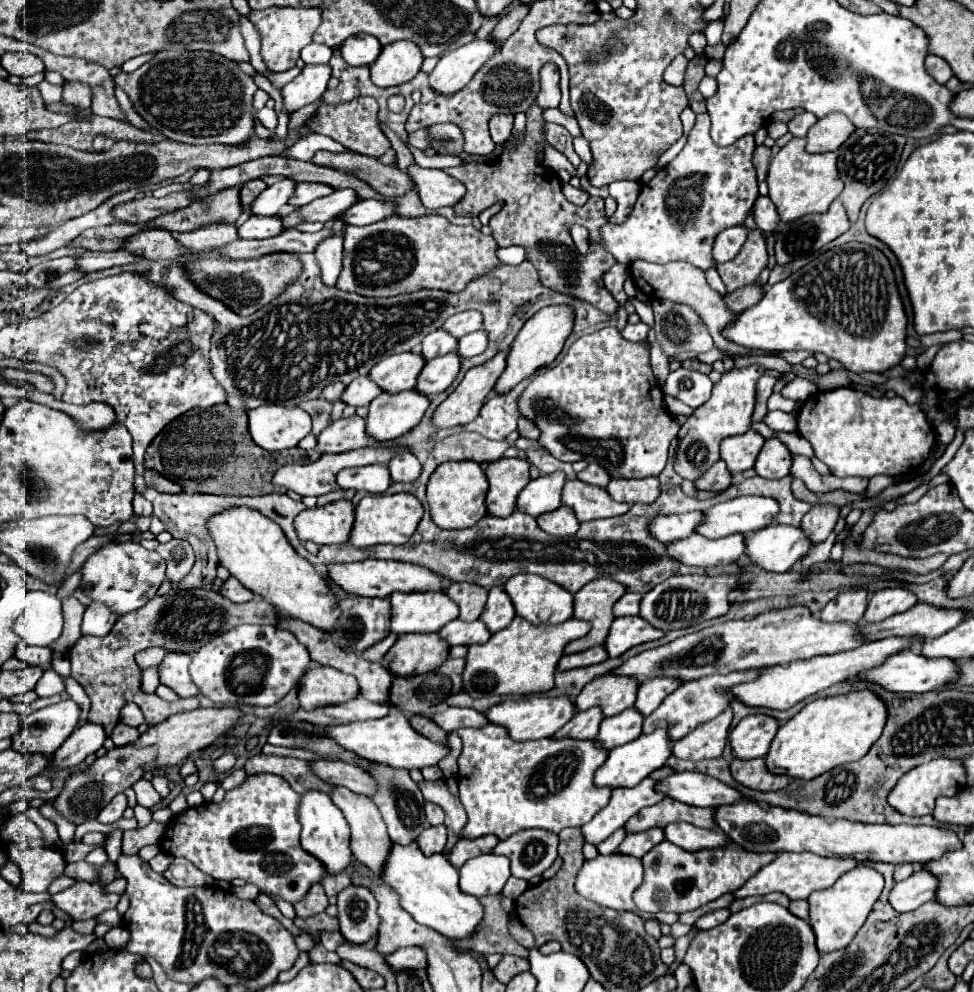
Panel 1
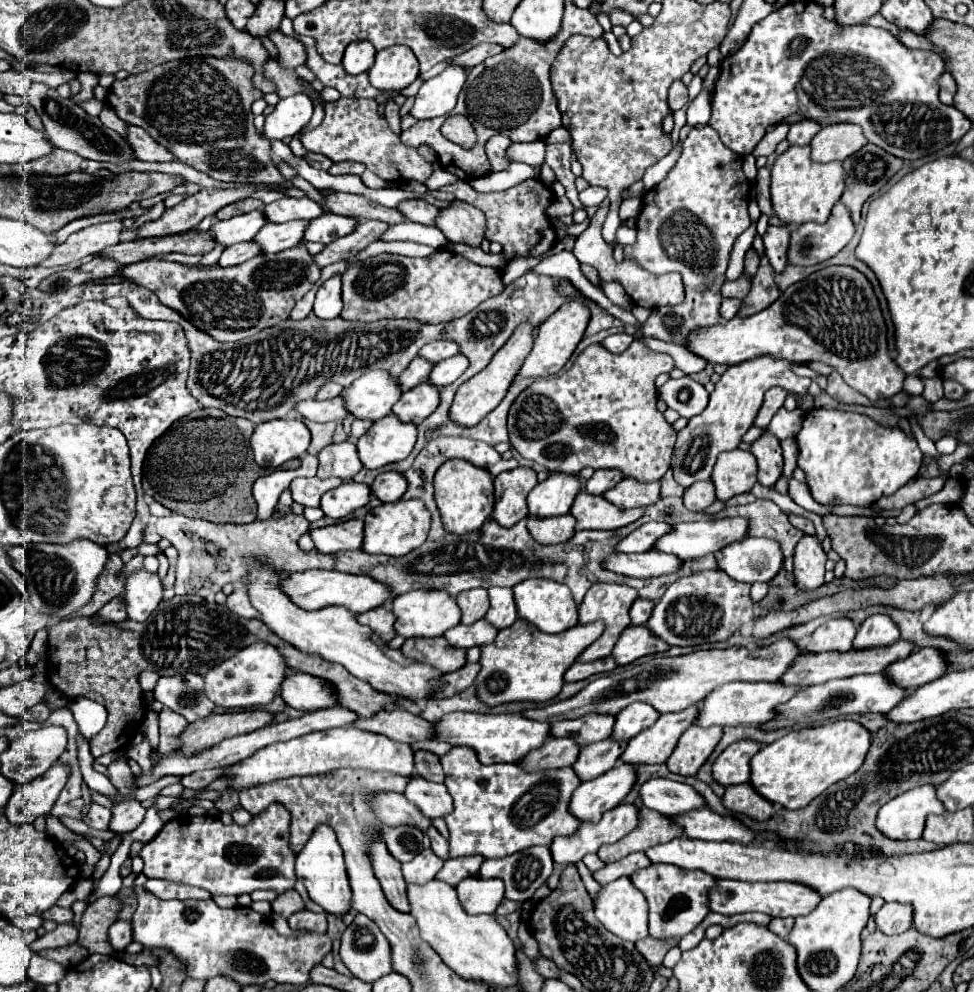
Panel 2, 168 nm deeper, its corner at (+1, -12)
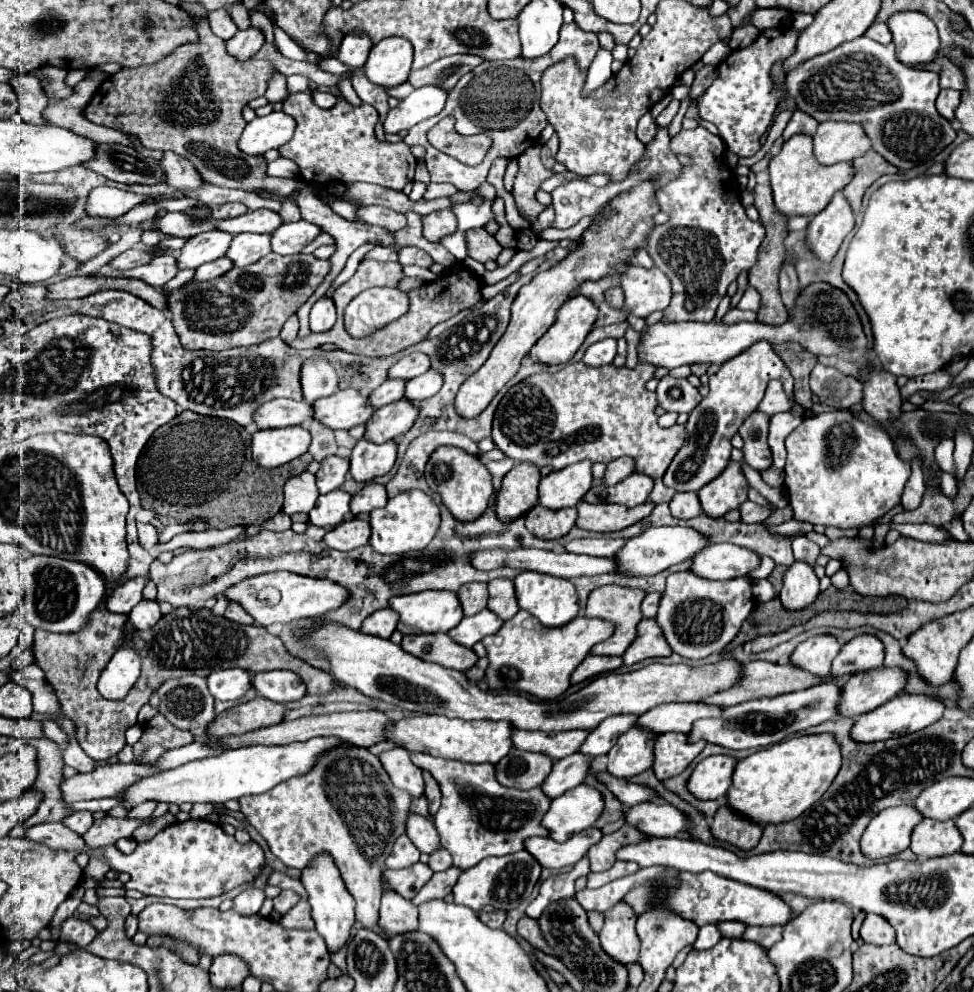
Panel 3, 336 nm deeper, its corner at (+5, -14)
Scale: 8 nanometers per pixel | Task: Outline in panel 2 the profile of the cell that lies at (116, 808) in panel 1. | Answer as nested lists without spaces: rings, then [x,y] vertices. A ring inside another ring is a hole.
[[[92,803],[88,813],[82,817],[82,821],[92,827],[92,829],[106,829],[108,823],[110,823],[110,817],[112,817],[112,811],[98,805],[98,803]]]

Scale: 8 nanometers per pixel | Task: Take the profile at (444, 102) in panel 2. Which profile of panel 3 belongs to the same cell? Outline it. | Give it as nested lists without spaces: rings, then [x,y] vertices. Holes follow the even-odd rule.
[[[424,85],[416,89],[412,95],[402,99],[398,107],[390,109],[384,121],[384,131],[400,133],[414,127],[420,121],[426,121],[438,115],[444,109],[446,97],[448,97],[448,91],[440,85]]]

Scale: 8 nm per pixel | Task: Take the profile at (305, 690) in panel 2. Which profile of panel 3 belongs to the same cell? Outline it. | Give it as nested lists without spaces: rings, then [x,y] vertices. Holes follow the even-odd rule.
[[[266,671],[254,675],[254,689],[274,701],[274,703],[292,703],[300,701],[306,695],[304,681],[294,671]]]

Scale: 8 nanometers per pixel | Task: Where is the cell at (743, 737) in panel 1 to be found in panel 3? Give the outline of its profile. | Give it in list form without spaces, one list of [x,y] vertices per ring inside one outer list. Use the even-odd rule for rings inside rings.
[[[712,755],[700,761],[688,781],[688,789],[698,799],[724,797],[732,785],[736,759],[730,755]]]

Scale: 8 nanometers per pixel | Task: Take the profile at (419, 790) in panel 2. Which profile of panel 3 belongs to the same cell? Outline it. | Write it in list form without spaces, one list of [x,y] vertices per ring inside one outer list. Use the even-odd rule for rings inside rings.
[[[404,747],[380,753],[380,761],[390,775],[394,787],[410,793],[412,799],[424,797],[424,779],[422,771],[410,761],[410,753]]]

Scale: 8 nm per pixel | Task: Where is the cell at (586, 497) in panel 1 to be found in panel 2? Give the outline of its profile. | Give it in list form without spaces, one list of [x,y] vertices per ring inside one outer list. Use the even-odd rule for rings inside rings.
[[[580,491],[570,513],[576,517],[576,529],[618,529],[634,523],[644,515],[644,509],[618,509],[600,495]]]

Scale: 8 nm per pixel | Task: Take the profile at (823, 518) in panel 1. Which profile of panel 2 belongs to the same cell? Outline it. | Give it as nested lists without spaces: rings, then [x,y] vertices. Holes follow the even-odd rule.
[[[804,535],[794,553],[794,581],[800,589],[812,591],[824,583],[826,553],[816,535]]]

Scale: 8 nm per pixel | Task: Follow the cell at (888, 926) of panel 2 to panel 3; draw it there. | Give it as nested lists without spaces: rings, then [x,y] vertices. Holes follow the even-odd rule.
[[[868,913],[864,923],[862,923],[860,937],[872,945],[890,945],[896,941],[896,931],[888,923],[888,919],[884,919],[882,915]]]

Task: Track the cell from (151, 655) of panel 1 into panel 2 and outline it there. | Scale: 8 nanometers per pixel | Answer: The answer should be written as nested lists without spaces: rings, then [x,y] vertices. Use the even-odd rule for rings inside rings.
[[[144,671],[142,675],[140,675],[140,685],[142,685],[142,689],[144,689],[144,693],[152,693],[154,691],[154,685],[156,685],[156,681],[158,681],[158,673],[152,673],[152,671]]]

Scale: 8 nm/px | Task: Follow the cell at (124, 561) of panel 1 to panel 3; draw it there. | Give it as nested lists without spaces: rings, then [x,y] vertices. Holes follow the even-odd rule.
[[[142,599],[132,611],[130,611],[130,621],[136,629],[150,629],[158,619],[160,619],[160,607],[156,601]]]

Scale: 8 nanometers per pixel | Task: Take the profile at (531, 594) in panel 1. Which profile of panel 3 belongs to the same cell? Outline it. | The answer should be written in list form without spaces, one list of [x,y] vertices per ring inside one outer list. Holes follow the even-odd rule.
[[[522,571],[514,579],[516,587],[516,597],[520,609],[526,609],[530,615],[534,615],[544,627],[562,627],[570,623],[578,615],[578,597],[576,589],[570,581],[554,575],[544,575],[536,571]]]

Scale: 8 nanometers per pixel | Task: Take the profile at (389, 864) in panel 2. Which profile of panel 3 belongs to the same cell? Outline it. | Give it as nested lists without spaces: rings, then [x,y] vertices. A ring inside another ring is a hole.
[[[386,889],[382,895],[382,907],[380,907],[380,925],[386,931],[382,937],[406,933],[418,929],[418,909],[410,899],[404,899],[402,895],[394,893],[392,889]]]

